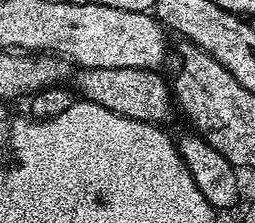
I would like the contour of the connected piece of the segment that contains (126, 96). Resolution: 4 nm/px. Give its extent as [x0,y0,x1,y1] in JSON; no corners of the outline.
[74,68,174,124]

